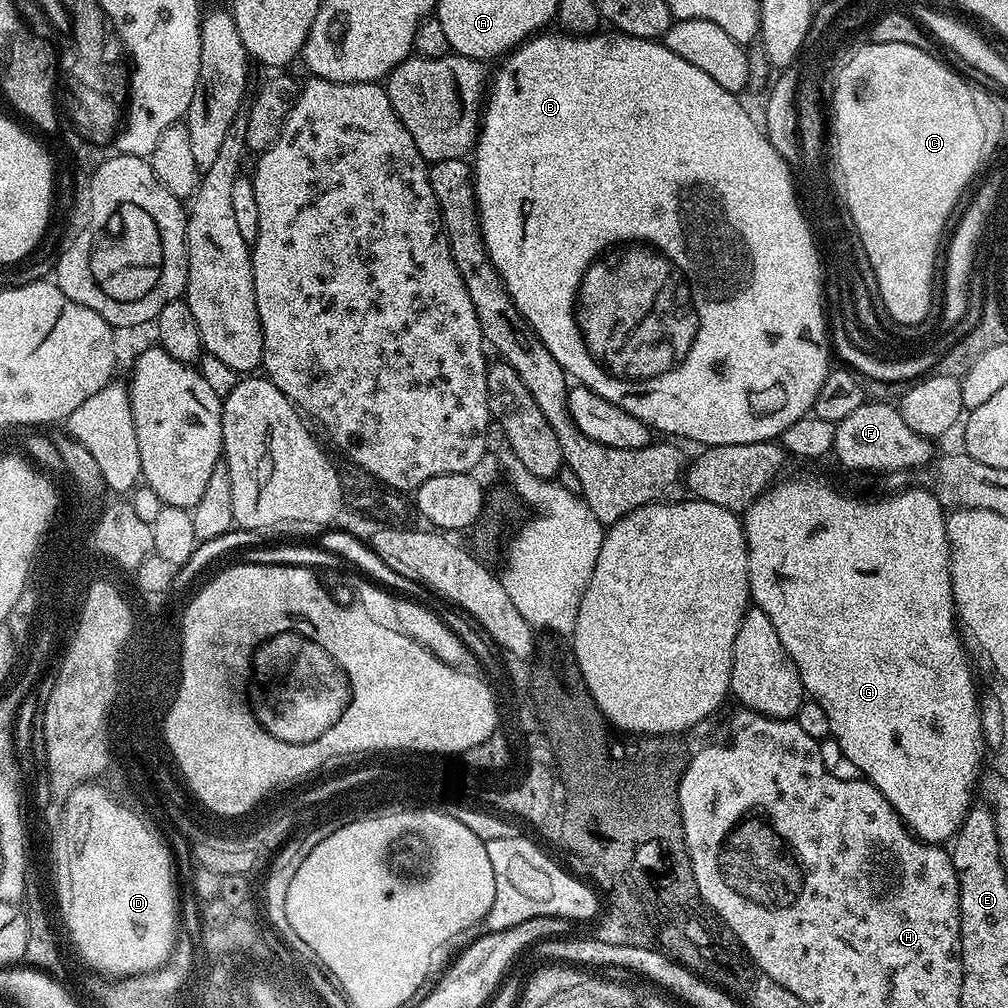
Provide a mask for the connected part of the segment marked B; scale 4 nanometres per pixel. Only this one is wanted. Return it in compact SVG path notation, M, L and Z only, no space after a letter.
M556 30L556 33L554 33L554 34L553 34L553 36L544 36L544 35L548 35L548 34L537 34L537 35L535 35L535 36L533 36L533 37L532 37L532 39L531 39L531 40L526 40L526 41L524 41L524 43L523 43L523 44L521 44L521 45L520 45L520 47L518 47L518 48L513 48L513 49L512 49L512 51L511 51L511 52L509 52L509 53L507 53L507 55L505 55L505 56L504 56L504 57L503 57L503 59L501 59L501 60L500 60L500 61L499 61L499 64L498 64L498 67L497 67L497 68L496 68L496 69L495 69L495 72L494 72L494 75L495 75L495 76L497 76L497 77L498 77L498 79L499 79L499 80L500 80L500 86L502 86L502 84L504 84L504 82L506 82L506 72L508 72L508 88L500 88L500 104L492 104L492 103L490 103L490 102L489 102L489 100L487 100L487 99L485 99L485 100L484 100L484 102L483 102L483 107L482 107L482 119L481 119L481 122L480 122L480 135L479 135L479 136L477 136L477 137L476 137L476 142L475 142L475 145L474 145L474 157L475 157L475 156L476 156L476 160L475 160L475 159L474 159L474 167L473 167L473 169L472 169L472 182L473 182L473 185L474 185L474 187L475 187L475 190L476 190L476 212L477 212L477 213L478 213L478 214L479 214L479 215L480 215L480 233L481 233L481 234L482 234L482 238L483 238L483 239L484 239L484 245L485 245L485 246L486 246L486 250L487 250L487 251L488 251L488 256L489 256L489 257L490 257L490 259L491 259L491 260L492 260L492 265L493 265L493 266L494 266L494 267L495 267L495 268L496 268L496 269L497 269L497 270L498 270L498 274L499 274L499 275L500 275L500 277L501 277L501 278L502 278L502 282L503 282L503 283L504 283L504 288L505 288L505 289L506 289L506 291L507 291L507 292L508 292L508 293L509 293L509 294L510 294L510 298L511 298L511 299L512 299L512 302L513 302L513 304L515 304L515 305L516 305L516 308L517 308L517 309L518 309L518 311L520 311L520 312L521 312L521 314L523 314L523 315L524 315L524 318L525 318L525 320L527 320L527 321L528 321L528 324L529 324L529 326L530 326L530 327L532 327L532 331L533 331L533 332L535 332L535 334L536 334L536 336L537 336L537 337L538 337L538 339L539 339L539 340L541 340L541 342L542 342L542 343L544 343L544 345L546 345L546 346L547 346L547 347L548 347L548 349L549 349L549 350L550 350L550 354L554 354L554 358L555 358L555 359L556 359L556 360L557 360L557 362L558 362L558 363L560 363L560 365L561 365L561 366L562 366L562 367L564 367L564 371L565 371L565 372L567 372L567 373L568 373L568 375L569 375L569 377L571 377L571 379L572 379L572 380L573 380L573 381L575 381L575 383L576 383L576 384L577 384L577 385L580 385L580 386L583 386L583 387L586 387L586 388L591 388L591 390L592 390L592 392L594 392L594 393L596 393L596 394L598 394L598 395L599 395L599 396L602 396L602 397L604 397L604 398L606 398L606 400L607 400L607 401L608 401L608 402L614 402L614 406L618 406L618 407L619 407L619 408L621 408L621 409L622 409L622 410L626 410L626 412L627 412L627 413L628 413L628 414L634 414L634 416L635 416L635 417L636 417L636 418L638 418L638 419L639 419L639 420L641 420L641 421L642 421L642 422L646 422L646 423L647 423L647 424L648 424L648 427L649 427L649 428L651 428L651 429L653 429L653 430L655 430L655 431L656 431L656 432L657 432L657 433L660 433L660 432L665 432L665 434L666 434L666 435L668 435L668 436L665 436L665 437L668 437L668 438L676 438L676 437L672 437L672 436L681 436L681 438L682 438L682 439L684 439L684 440L693 440L693 442L694 442L694 443L696 443L696 444L700 444L700 445L699 445L699 446L715 446L715 445L718 445L718 444L762 444L762 443L765 443L765 442L772 442L772 441L775 441L775 440L776 440L776 439L777 439L777 438L779 438L779 436L780 436L780 435L782 435L782 434L783 434L783 432L784 432L784 431L785 431L785 430L786 430L786 426L794 426L794 422L798 422L798 418L802 418L802 417L803 417L803 416L807 416L807 415L809 415L809 413L811 413L811 412L812 412L812 407L813 407L813 406L814 406L814 402L815 402L815 401L816 401L816 399L817 399L817 398L818 398L818 390L822 390L822 382L826 382L826 378L827 378L827 377L828 377L828 374L829 374L829 371L830 371L830 363L829 363L829 364L828 364L828 340L829 340L829 341L830 341L830 324L829 324L829 321L828 321L828 320L827 320L827 319L826 319L826 303L825 303L825 292L824 292L824 289L822 289L822 288L821 288L821 287L816 287L816 286L815 286L815 285L814 285L814 281L815 281L815 279L816 279L816 274L817 274L817 272L818 272L818 267L817 267L817 260L816 260L816 255L815 255L815 254L814 254L814 253L813 253L813 247L812 247L812 244L811 244L811 243L809 243L809 236L808 236L808 232L805 232L805 229L804 229L804 224L803 224L803 223L801 223L801 222L799 222L799 221L798 221L798 219L794 219L794 218L792 218L792 217L791 217L791 216L790 216L790 213L791 213L791 212L793 212L793 210L794 210L794 209L795 209L795 205L794 205L794 204L793 204L793 200L792 200L792 195L794 195L794 193L795 193L795 192L789 192L789 193L786 193L786 186L784 186L784 184L780 184L780 172L778 172L778 180L772 180L772 160L738 160L738 148L734 148L734 144L724 144L724 130L708 130L708 126L692 126L692 104L733 104L733 102L735 102L735 100L736 100L736 99L737 99L737 97L736 97L736 96L735 96L735 95L733 95L733 93L731 93L731 92L727 92L727 91L726 91L726 90L722 90L722 86L718 86L718 82L714 82L714 78L710 78L710 74L706 74L706 73L705 73L705 72L703 72L703 70L698 70L698 66L690 66L690 62L686 62L686 61L684 61L684 60L683 60L683 58L678 58L678 54L674 54L674 50L670 50L670 49L669 49L669 48L668 48L668 47L667 47L667 46L666 46L666 45L664 45L664 43L663 43L663 42L661 42L661 41L660 41L660 40L659 40L659 39L654 39L654 40L643 40L643 39L642 39L642 38L638 38L638 37L637 37L637 36L628 36L628 35L627 35L627 34L626 34L626 33L625 33L625 32L618 32L618 31L615 31L615 30L607 30L607 31L608 31L608 32L604 32L604 31L605 31L605 30L600 30L600 31L597 31L597 32L596 32L596 33L595 33L595 34L565 34L565 33L564 33L564 32L563 32L563 31L560 31L560 30Z

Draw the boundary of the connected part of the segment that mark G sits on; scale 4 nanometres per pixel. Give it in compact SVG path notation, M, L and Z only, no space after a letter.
M800 476L797 480L784 480L772 485L767 492L763 492L751 506L746 509L742 516L744 526L744 537L748 543L748 590L750 600L755 607L761 608L770 622L774 622L774 630L778 630L778 638L782 638L782 646L786 650L786 654L790 654L790 658L796 664L796 669L800 675L800 681L804 687L805 693L811 699L818 702L818 706L822 706L822 710L826 710L826 718L830 718L830 730L832 731L831 739L836 740L836 744L840 747L839 755L843 759L854 762L854 766L858 766L861 777L867 780L869 784L873 784L882 795L888 799L890 806L898 813L900 819L908 827L909 832L920 840L924 840L927 844L943 845L945 842L951 841L956 832L960 829L964 817L968 815L972 800L972 787L976 784L976 775L980 772L980 763L984 760L984 750L986 751L986 743L984 740L982 718L980 717L980 709L982 705L981 698L976 697L976 684L972 681L972 664L968 661L968 652L964 649L964 644L960 641L962 637L961 629L958 627L958 617L956 614L956 603L952 597L952 578L950 576L950 562L948 557L948 535L946 534L946 509L936 501L934 494L921 486L913 486L905 492L900 492L897 496L888 496L885 500L855 500L852 496L847 496L844 492L839 492L836 488L831 488L824 480L815 480L812 476Z

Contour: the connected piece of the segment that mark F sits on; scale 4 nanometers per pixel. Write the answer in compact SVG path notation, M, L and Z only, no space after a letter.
M865 402L862 406L858 406L858 410L854 410L854 414L850 414L850 418L841 420L836 425L834 456L837 456L846 467L857 468L860 472L904 472L907 468L919 470L932 463L934 460L932 444L933 441L929 437L918 434L910 430L910 426L906 426L899 407L892 405L891 408L888 404Z

